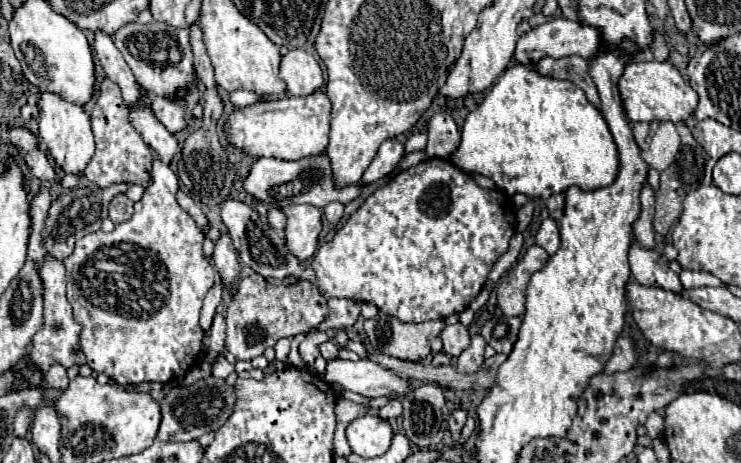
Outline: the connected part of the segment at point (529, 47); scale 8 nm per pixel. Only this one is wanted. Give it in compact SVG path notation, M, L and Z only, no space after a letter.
M555 17L549 19L545 24L529 30L527 34L519 36L517 40L517 50L515 50L515 60L519 64L525 64L525 66L531 66L531 64L537 64L541 58L545 56L551 56L551 58L563 58L563 56L571 56L571 54L579 54L581 58L589 60L593 58L597 52L599 52L599 46L601 46L601 36L597 32L597 28L591 28L591 26L583 26L579 22L571 22L567 18Z

